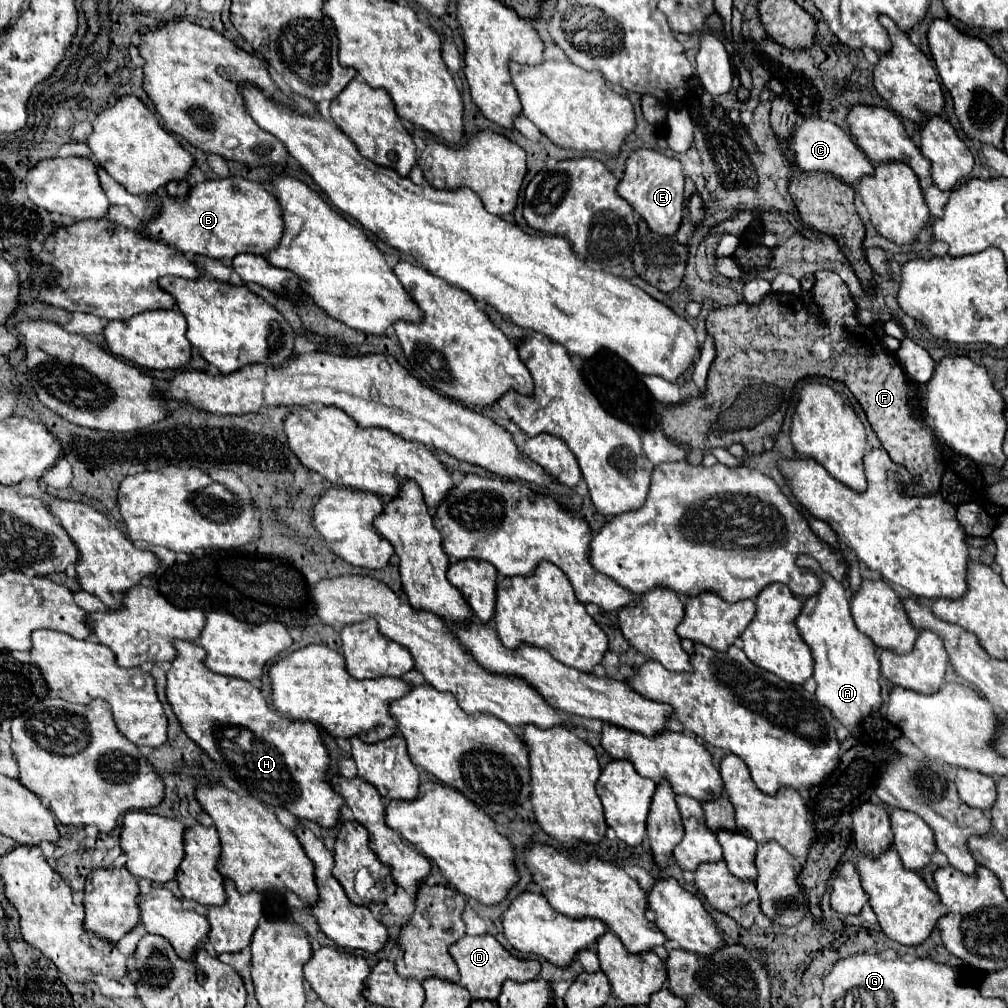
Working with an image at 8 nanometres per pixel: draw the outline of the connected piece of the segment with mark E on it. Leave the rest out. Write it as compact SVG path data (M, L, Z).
M637 148L629 154L623 170L623 178L617 186L619 196L623 196L633 210L649 224L649 228L657 234L673 236L681 224L683 216L683 172L681 164L675 158L669 158L657 150L649 148Z

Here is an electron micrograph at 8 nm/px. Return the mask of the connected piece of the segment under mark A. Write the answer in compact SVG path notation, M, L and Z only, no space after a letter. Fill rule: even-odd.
M797 556L797 566L813 570L823 582L821 590L803 602L801 614L795 620L799 634L809 644L815 660L813 676L817 682L817 700L827 706L853 736L859 736L861 720L873 710L881 708L881 688L877 682L881 676L881 668L875 656L875 644L871 644L867 634L859 632L859 628L855 626L849 610L847 590L843 588L843 584L823 572L819 562L811 556Z

